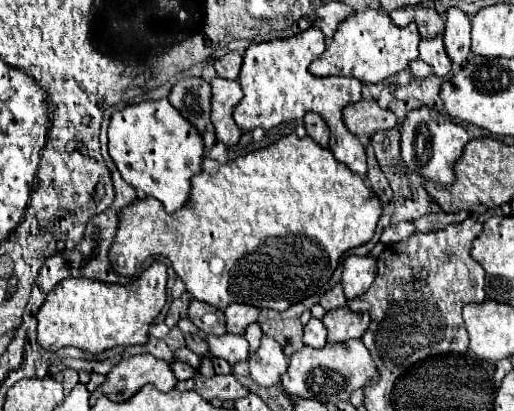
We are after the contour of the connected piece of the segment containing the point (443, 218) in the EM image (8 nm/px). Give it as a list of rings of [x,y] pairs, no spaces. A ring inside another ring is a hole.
[[[457,211],[457,213],[427,213],[425,217],[419,217],[417,221],[411,221],[417,231],[437,231],[443,229],[451,223],[461,223],[469,217],[467,211]]]

